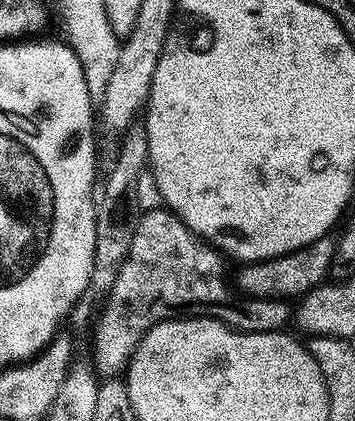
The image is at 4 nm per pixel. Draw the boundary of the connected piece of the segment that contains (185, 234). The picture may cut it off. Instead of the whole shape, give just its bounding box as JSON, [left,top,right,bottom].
[91,210,290,375]

